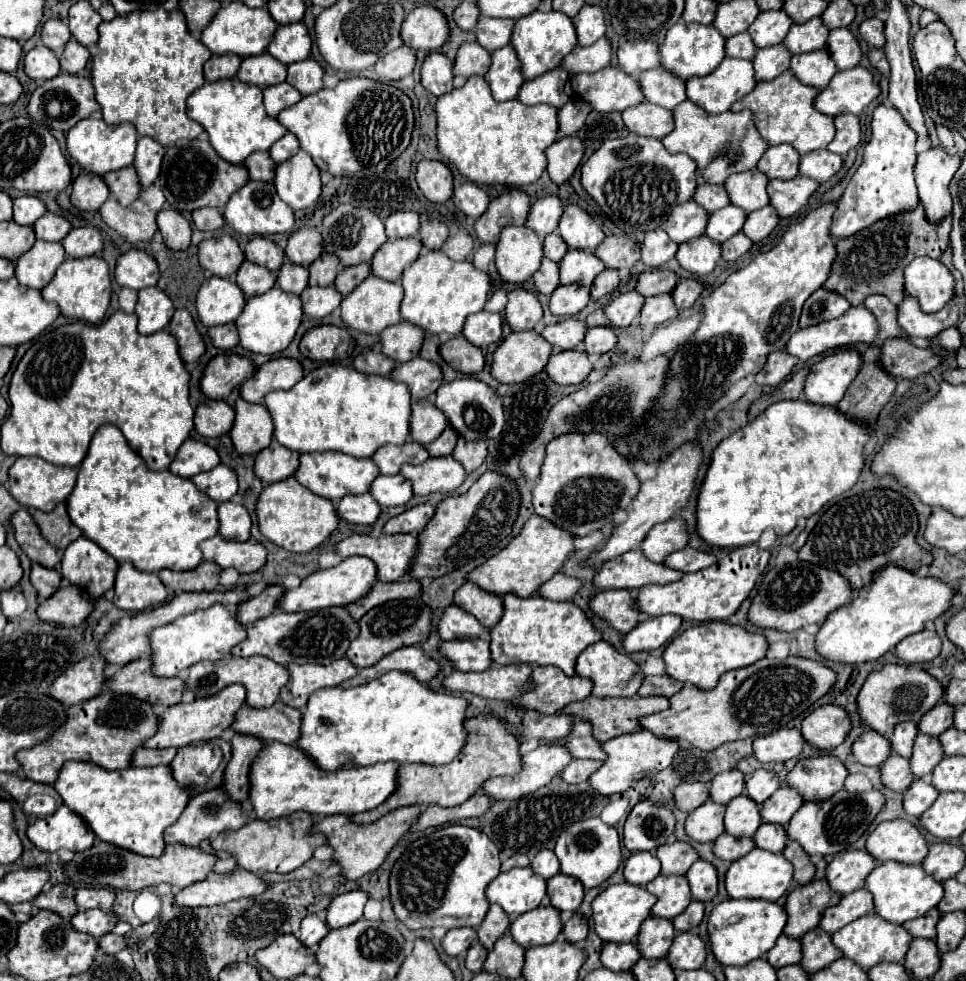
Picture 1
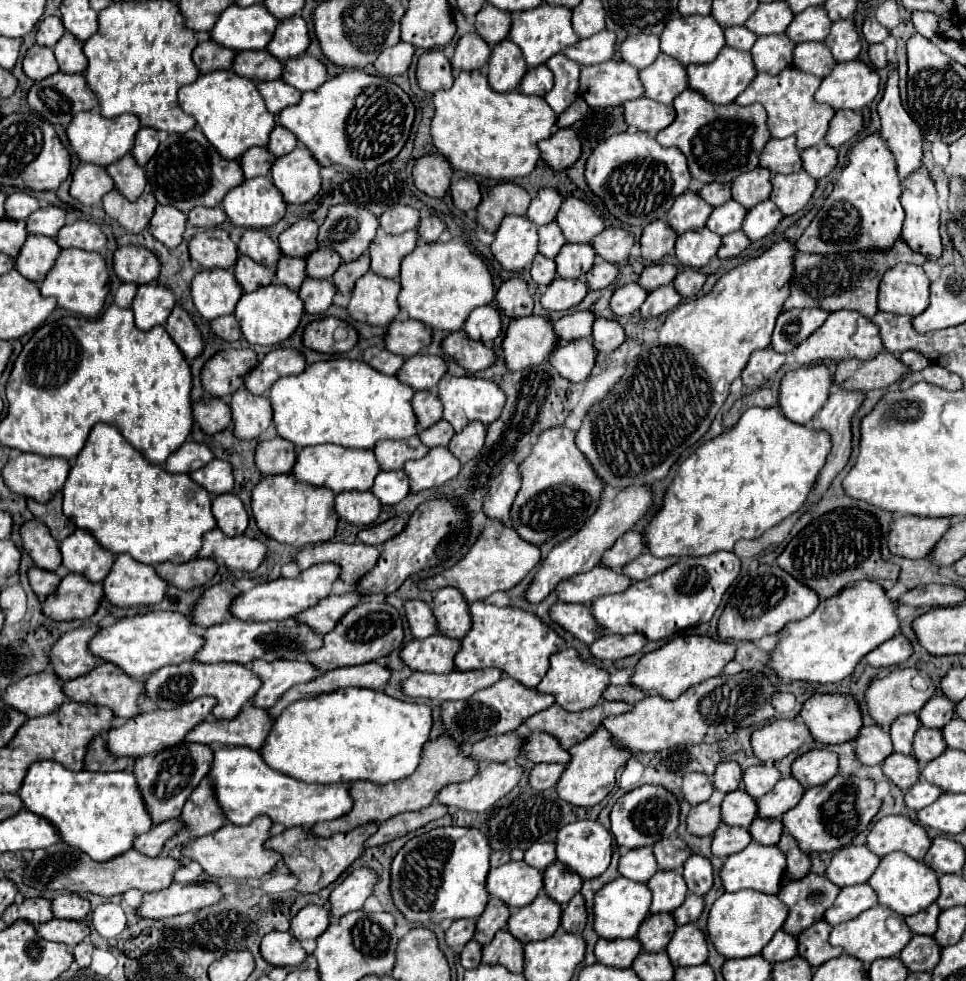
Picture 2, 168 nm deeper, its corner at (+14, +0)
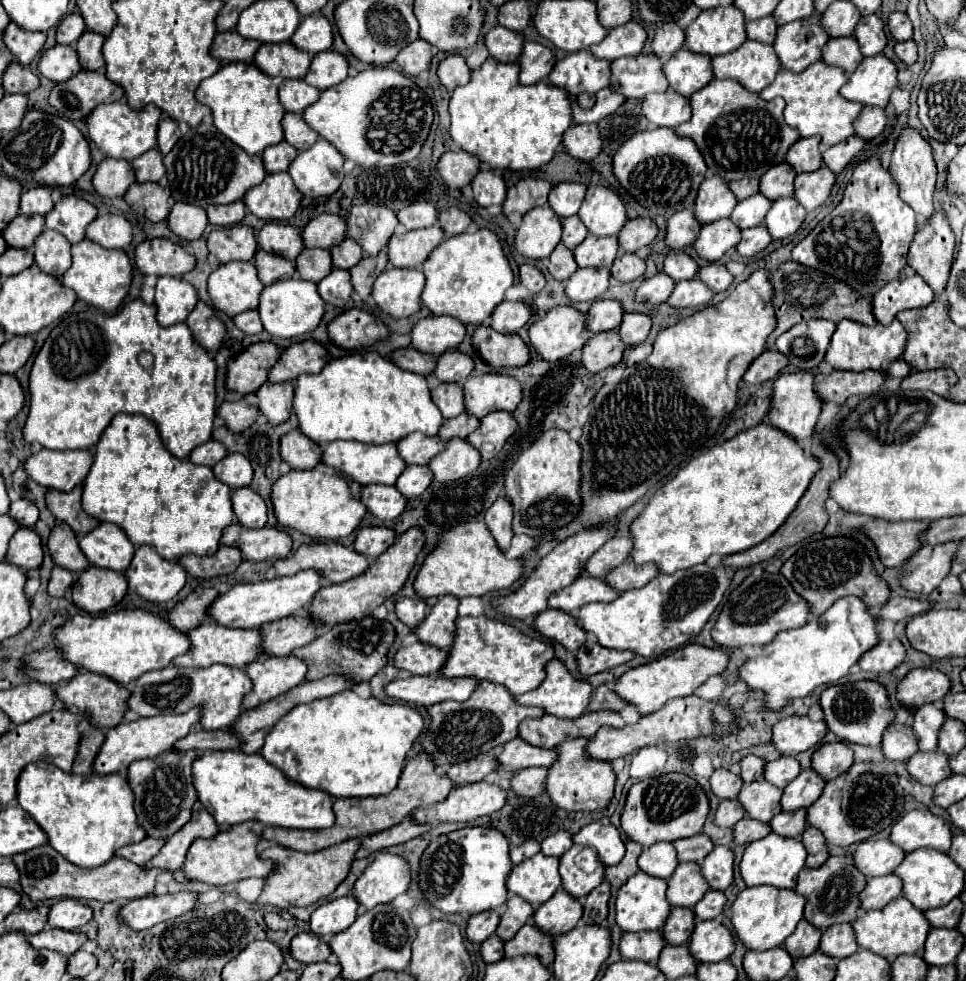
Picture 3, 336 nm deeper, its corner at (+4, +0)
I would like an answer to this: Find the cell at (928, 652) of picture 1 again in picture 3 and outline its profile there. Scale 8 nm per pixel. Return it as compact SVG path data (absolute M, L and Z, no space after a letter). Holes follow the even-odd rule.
M894 638L890 642L880 642L878 648L872 648L872 652L866 652L860 658L858 666L868 672L888 674L894 668L898 668L904 662L904 658L906 658L906 648L898 638Z

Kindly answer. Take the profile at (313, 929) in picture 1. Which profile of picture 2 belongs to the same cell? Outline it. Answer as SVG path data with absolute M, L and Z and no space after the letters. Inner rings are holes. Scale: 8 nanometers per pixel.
M308 904L304 906L290 922L290 932L298 940L304 938L318 938L322 932L326 932L330 924L330 910L326 906Z

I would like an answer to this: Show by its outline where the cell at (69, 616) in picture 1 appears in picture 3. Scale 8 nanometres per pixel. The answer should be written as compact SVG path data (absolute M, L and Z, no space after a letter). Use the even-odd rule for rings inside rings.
M88 568L72 588L72 602L84 612L98 614L116 606L126 594L124 574L102 568Z

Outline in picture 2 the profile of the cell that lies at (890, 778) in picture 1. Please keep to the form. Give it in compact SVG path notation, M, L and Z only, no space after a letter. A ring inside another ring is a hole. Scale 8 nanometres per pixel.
M890 754L884 764L882 764L884 776L892 780L900 790L912 788L918 778L920 778L920 764L914 756L904 756L904 754Z

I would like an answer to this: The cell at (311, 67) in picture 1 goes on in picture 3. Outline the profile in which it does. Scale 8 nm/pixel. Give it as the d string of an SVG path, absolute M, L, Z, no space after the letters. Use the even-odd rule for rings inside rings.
M326 50L312 58L312 64L304 80L310 86L316 86L318 90L326 90L340 84L346 76L348 76L348 60L334 50Z

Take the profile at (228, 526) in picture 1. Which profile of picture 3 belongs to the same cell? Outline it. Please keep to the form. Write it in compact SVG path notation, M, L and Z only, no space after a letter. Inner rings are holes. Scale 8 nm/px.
M238 488L232 492L232 506L238 522L246 528L264 528L266 504L252 488Z

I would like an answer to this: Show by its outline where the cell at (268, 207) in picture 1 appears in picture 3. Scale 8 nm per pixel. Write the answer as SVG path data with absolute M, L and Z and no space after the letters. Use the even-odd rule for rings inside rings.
M286 172L266 174L266 178L250 188L244 196L246 208L262 220L290 220L298 210L302 194L292 184Z

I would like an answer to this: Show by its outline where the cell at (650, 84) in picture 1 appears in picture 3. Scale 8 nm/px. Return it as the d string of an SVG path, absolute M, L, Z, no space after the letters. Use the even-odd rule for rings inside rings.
M684 48L662 66L662 72L668 88L680 96L690 96L712 80L710 56L692 56L692 52Z

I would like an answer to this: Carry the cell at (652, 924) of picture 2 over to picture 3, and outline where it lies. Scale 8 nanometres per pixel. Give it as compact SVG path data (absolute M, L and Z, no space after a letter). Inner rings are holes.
M672 908L664 922L664 940L672 946L686 944L694 928L694 912L690 908Z

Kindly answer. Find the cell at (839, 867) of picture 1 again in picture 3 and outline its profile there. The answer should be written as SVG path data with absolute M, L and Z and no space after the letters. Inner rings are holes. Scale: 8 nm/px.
M866 840L858 844L852 860L866 878L876 878L892 874L894 868L904 860L904 852L890 840Z

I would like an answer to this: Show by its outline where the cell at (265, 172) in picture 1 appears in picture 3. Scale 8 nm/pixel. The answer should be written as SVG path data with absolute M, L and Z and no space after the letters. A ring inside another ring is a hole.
M280 142L280 144L276 144L276 148L266 148L262 152L266 172L284 172L288 168L288 164L296 158L296 154L298 154L298 150L292 148L288 142Z

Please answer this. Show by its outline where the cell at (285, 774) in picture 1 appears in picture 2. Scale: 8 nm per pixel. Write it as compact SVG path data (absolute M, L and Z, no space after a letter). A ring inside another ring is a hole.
M224 746L214 750L208 778L214 788L214 796L222 814L232 824L250 824L256 816L266 814L272 822L280 822L286 828L310 828L316 822L328 822L344 816L352 808L352 798L346 792L346 784L306 784L290 778L278 770L272 770L252 748Z

